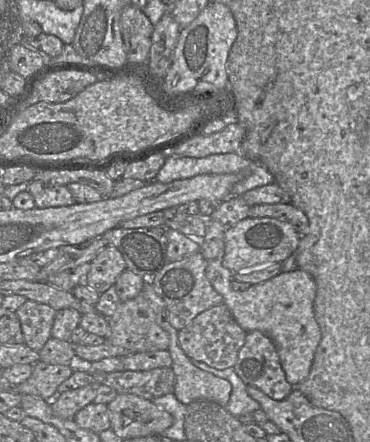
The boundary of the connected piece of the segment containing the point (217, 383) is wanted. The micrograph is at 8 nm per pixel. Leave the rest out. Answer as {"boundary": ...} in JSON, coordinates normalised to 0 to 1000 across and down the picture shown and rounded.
{"boundary":[[[395,638],[386,647],[384,663],[411,686],[411,699],[422,713],[427,735],[457,758],[454,794],[465,808],[465,837],[473,846],[470,894],[495,914],[508,916],[532,905],[562,905],[608,921],[624,891],[624,869],[611,857],[586,853],[565,842],[549,839],[516,821],[514,812],[489,790],[481,767],[481,747],[476,747],[454,722],[454,704],[441,676],[424,665],[408,638]]]}

